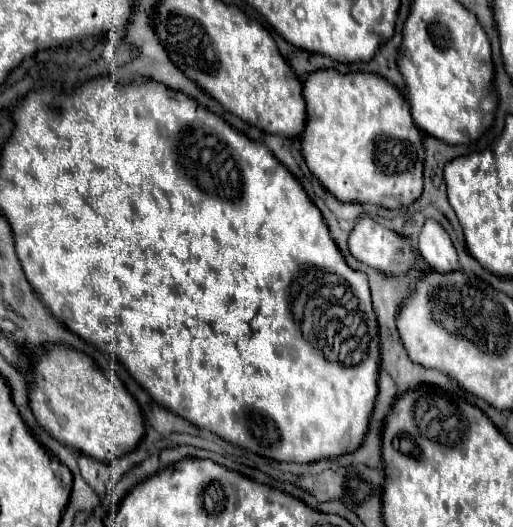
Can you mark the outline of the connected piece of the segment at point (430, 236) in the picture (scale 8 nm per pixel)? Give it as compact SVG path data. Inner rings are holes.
M428 220L418 236L418 250L422 254L422 258L436 270L436 272L452 272L452 270L460 270L460 262L458 262L458 254L456 248L450 240L450 236L446 234L446 230L434 222Z

